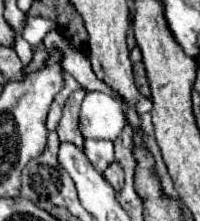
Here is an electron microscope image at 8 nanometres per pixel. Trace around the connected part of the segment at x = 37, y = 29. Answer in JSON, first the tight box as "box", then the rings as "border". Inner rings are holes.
{"box":[25,16,57,48],"border":[[[27,16],[27,28],[25,28],[25,38],[29,38],[29,44],[35,48],[49,30],[55,30],[57,26],[51,20],[45,18],[35,18],[35,16]]]}

